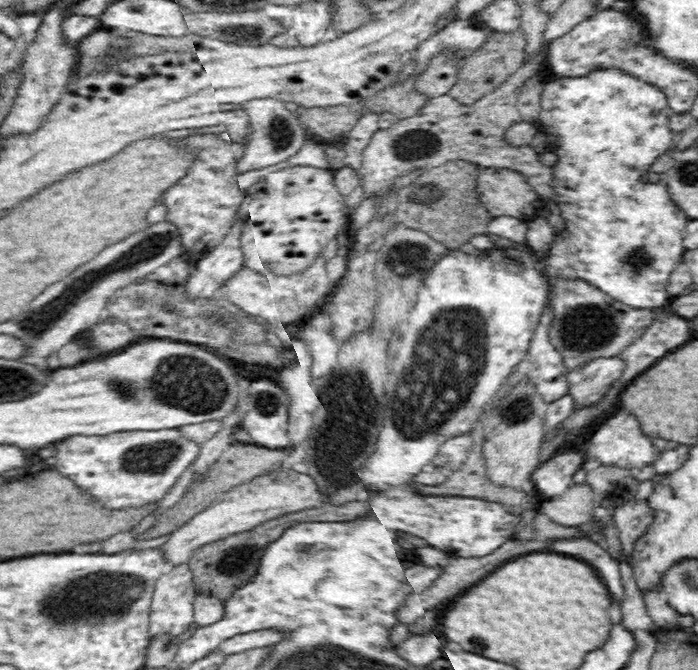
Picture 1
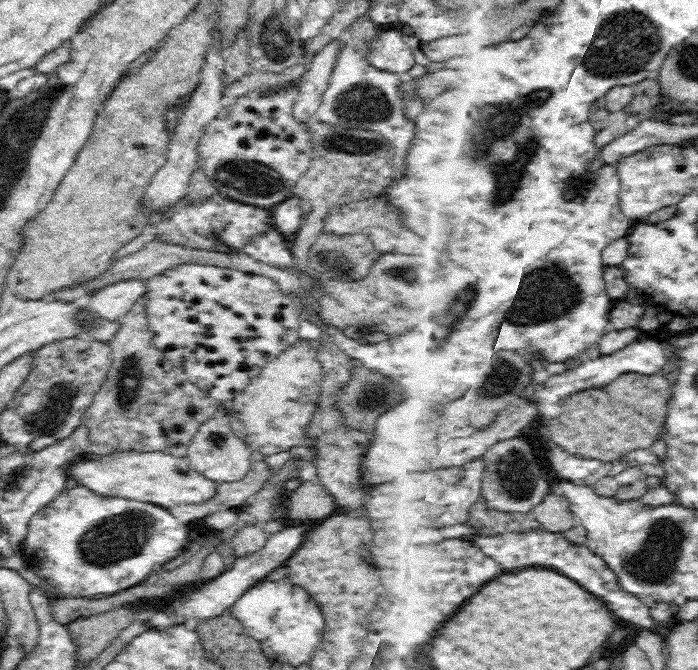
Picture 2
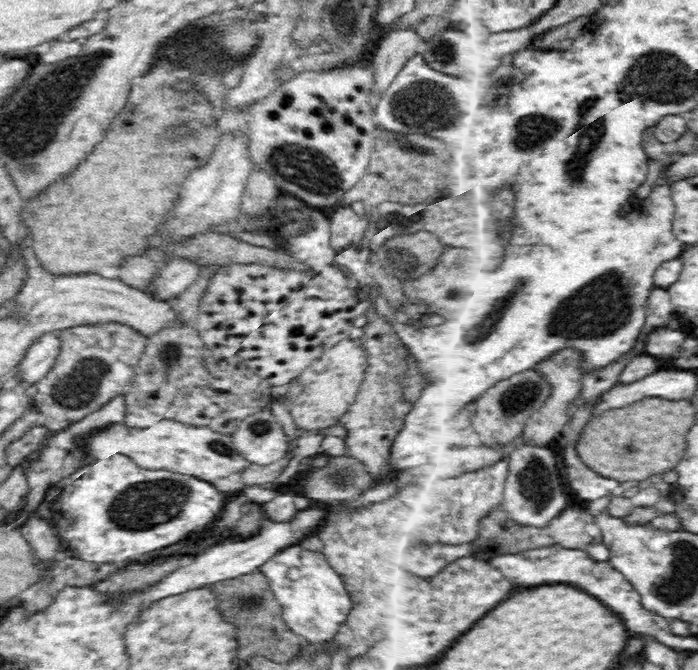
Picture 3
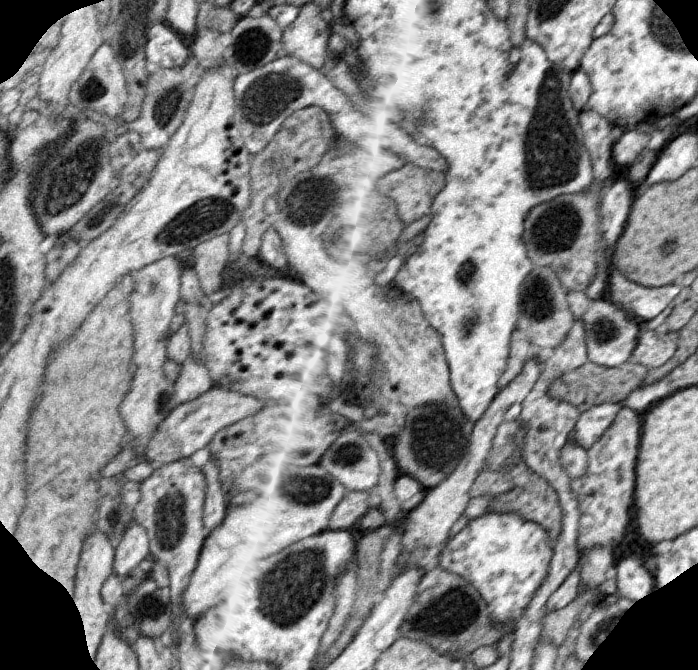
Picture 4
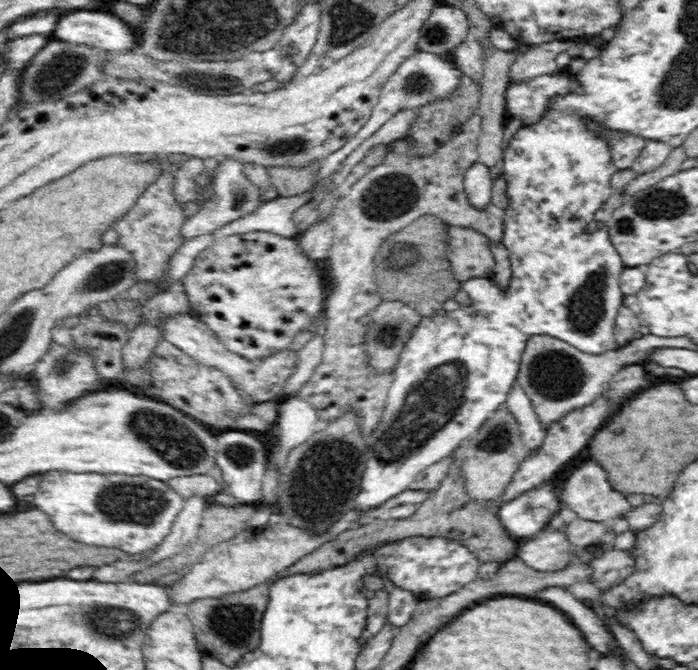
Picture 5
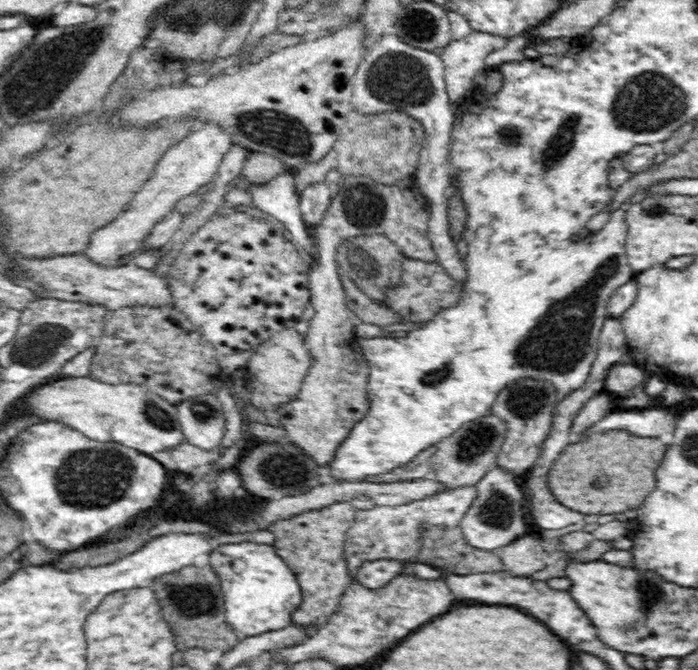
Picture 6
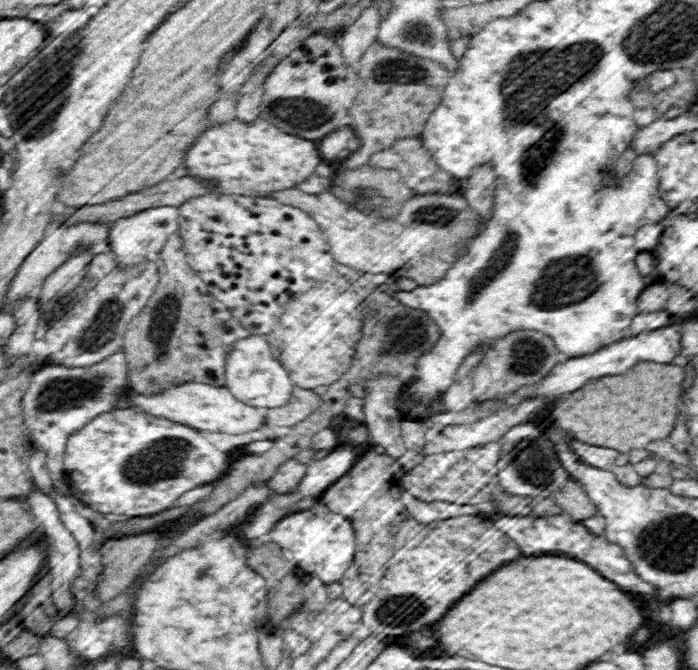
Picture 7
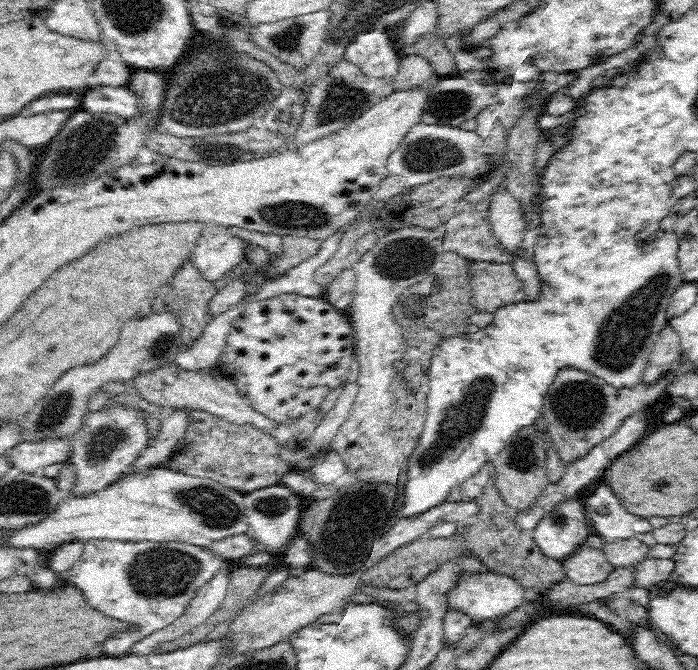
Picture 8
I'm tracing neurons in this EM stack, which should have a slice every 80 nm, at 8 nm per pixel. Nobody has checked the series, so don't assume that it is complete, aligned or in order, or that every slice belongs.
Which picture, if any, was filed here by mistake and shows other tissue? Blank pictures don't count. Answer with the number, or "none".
none

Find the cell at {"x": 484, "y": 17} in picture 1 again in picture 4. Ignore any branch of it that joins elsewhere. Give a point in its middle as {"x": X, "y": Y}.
{"x": 307, "y": 39}

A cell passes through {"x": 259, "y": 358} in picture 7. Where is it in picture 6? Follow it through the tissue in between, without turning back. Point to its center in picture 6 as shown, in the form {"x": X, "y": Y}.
{"x": 201, "y": 418}

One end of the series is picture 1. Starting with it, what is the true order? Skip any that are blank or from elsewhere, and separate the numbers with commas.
1, 5, 8, 4, 6, 3, 2, 7

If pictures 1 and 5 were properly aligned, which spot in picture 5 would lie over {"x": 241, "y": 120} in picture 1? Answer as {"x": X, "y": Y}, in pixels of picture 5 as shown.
{"x": 198, "y": 175}

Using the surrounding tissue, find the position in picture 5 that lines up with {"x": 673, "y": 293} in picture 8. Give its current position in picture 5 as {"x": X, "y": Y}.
{"x": 621, "y": 275}

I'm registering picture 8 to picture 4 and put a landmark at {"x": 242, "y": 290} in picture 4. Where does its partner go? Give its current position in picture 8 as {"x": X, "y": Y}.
{"x": 294, "y": 299}

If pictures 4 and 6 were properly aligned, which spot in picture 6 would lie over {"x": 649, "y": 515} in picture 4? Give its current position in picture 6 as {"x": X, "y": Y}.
{"x": 390, "y": 669}

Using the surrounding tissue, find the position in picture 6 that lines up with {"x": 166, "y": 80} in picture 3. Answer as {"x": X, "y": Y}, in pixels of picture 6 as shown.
{"x": 166, "y": 51}

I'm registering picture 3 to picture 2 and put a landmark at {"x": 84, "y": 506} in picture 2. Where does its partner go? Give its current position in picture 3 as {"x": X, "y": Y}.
{"x": 127, "y": 470}

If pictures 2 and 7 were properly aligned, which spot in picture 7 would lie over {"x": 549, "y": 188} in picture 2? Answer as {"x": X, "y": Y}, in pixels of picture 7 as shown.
{"x": 586, "y": 170}

